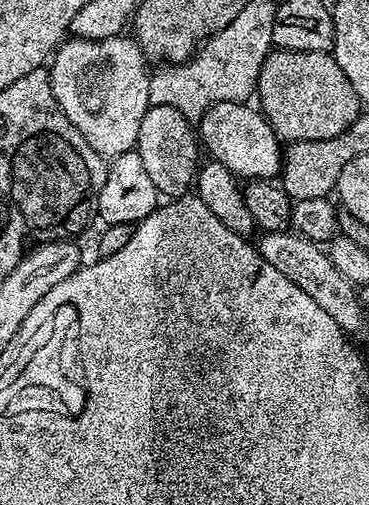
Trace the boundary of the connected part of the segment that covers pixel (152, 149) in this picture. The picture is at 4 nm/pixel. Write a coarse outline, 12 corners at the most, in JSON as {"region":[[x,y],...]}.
{"region":[[150,106],[135,149],[159,195],[183,197],[200,166],[193,123]]}

